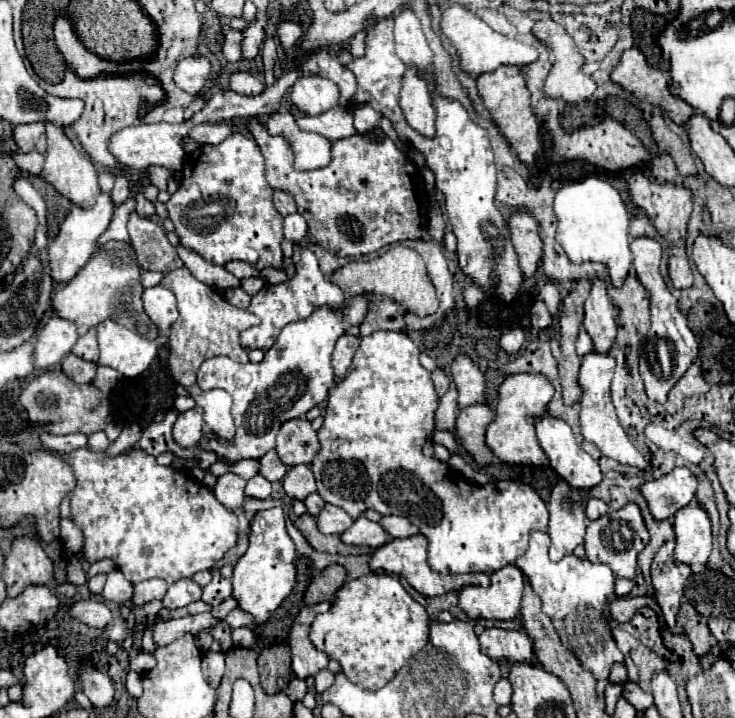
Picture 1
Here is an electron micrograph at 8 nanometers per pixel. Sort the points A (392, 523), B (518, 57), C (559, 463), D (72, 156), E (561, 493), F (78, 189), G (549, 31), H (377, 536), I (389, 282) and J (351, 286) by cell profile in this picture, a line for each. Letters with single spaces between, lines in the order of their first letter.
A
B
C
D F
E
G
H
I J

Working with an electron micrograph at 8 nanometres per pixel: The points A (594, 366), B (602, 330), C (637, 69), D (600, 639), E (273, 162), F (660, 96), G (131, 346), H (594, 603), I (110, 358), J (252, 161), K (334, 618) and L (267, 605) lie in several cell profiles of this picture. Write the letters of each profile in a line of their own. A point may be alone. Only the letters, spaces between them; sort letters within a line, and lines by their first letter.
A
B
C F
D H
E
G I
J
K
L

